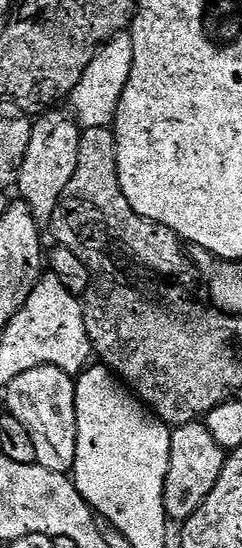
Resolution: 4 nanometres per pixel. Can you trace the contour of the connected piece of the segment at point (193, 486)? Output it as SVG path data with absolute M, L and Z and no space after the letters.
M207 423L182 424L172 428L170 466L164 487L164 505L169 521L189 520L198 510L198 506L206 502L210 490L214 490L222 474L225 459L225 449L218 442L214 442L214 434L210 434Z

